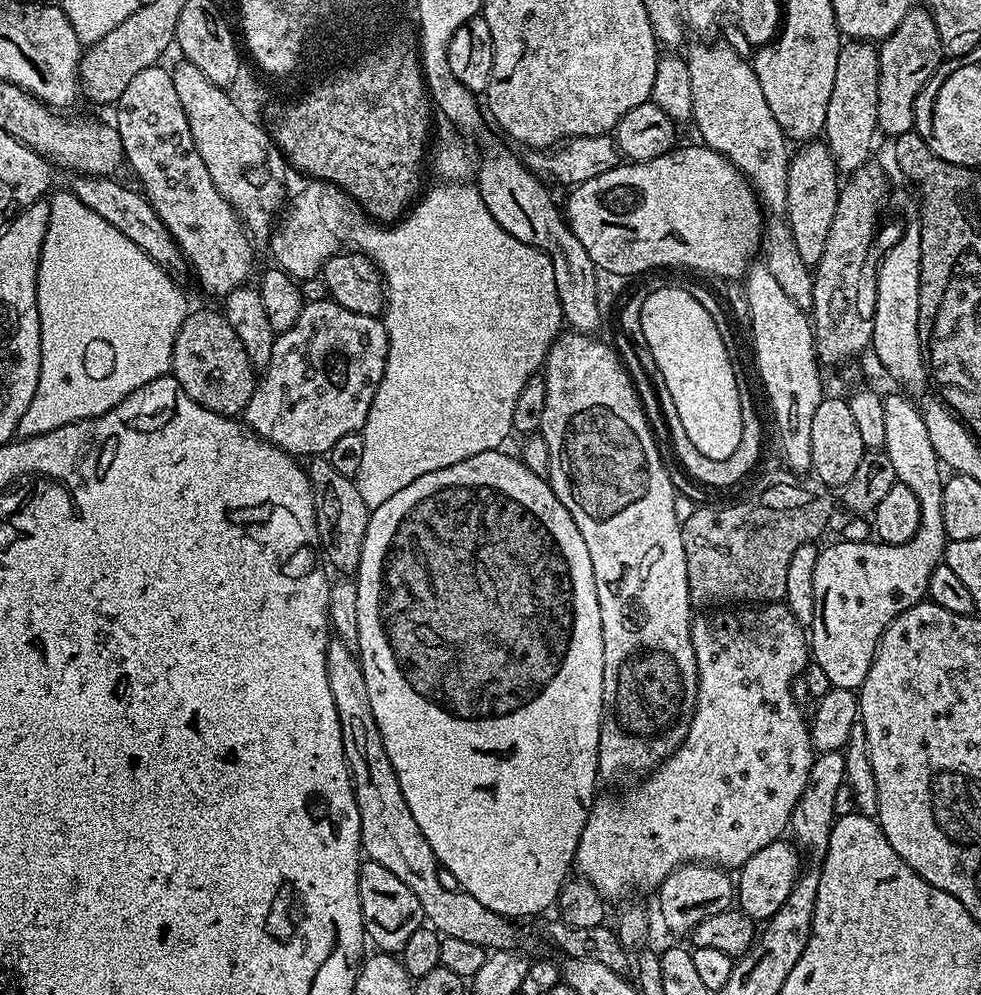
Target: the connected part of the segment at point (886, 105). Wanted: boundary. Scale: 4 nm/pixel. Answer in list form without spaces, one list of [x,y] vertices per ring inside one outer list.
[[[923,6],[909,8],[906,18],[879,45],[880,73],[878,74],[877,129],[889,138],[913,131],[916,127],[916,99],[926,82],[940,69],[945,59],[944,47],[938,38],[938,26],[932,13]]]

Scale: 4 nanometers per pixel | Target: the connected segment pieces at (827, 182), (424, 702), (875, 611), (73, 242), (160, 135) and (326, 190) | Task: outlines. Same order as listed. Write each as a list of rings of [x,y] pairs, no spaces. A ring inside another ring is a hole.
[[[804,142],[800,148],[791,153],[788,161],[788,177],[786,178],[786,198],[788,210],[786,219],[794,234],[794,246],[798,246],[798,258],[809,266],[815,266],[822,258],[822,250],[826,250],[826,237],[830,235],[830,222],[834,222],[834,210],[838,210],[838,198],[842,187],[841,173],[836,171],[836,163],[830,154],[827,144],[823,142]]]
[[[504,450],[474,454],[454,466],[446,466],[442,470],[422,474],[422,478],[414,478],[414,482],[410,482],[406,490],[398,490],[394,498],[389,498],[387,502],[382,502],[382,506],[371,509],[366,526],[366,538],[362,542],[362,558],[360,565],[356,567],[354,579],[358,590],[358,659],[366,682],[366,691],[370,693],[370,710],[374,714],[374,722],[378,722],[378,734],[382,734],[382,746],[386,746],[386,755],[390,757],[390,766],[394,766],[398,786],[402,786],[402,798],[406,798],[406,806],[410,806],[410,814],[414,814],[414,822],[418,822],[418,830],[422,830],[426,842],[430,842],[430,850],[434,850],[439,867],[450,870],[450,874],[458,878],[463,891],[478,898],[482,906],[494,910],[500,916],[509,918],[536,916],[547,908],[551,909],[560,896],[560,887],[564,885],[565,880],[569,879],[573,871],[578,838],[582,838],[588,811],[591,810],[594,797],[597,795],[598,738],[602,722],[602,678],[604,677],[602,614],[594,586],[594,566],[590,566],[590,550],[586,550],[586,542],[582,534],[578,534],[578,526],[574,526],[574,518],[570,518],[570,510],[566,510],[566,506],[558,502],[552,485],[547,479],[526,470],[524,463],[515,455],[507,456]]]
[[[900,392],[887,393],[884,396],[886,410],[886,442],[882,451],[894,465],[894,474],[899,483],[905,484],[918,498],[920,507],[920,525],[910,538],[910,542],[901,544],[886,544],[883,542],[850,542],[843,538],[837,539],[837,544],[820,548],[818,566],[814,566],[814,622],[810,625],[810,656],[818,665],[826,678],[830,678],[834,688],[850,688],[859,690],[866,674],[870,670],[870,662],[880,645],[880,639],[890,622],[899,612],[905,612],[921,603],[927,597],[930,574],[937,564],[941,563],[944,546],[948,543],[948,535],[942,522],[942,490],[945,477],[940,476],[942,463],[931,446],[926,422],[918,407],[917,401],[903,396]]]
[[[59,190],[51,193],[48,200],[50,206],[50,222],[46,226],[46,238],[42,242],[42,254],[40,255],[40,265],[38,266],[38,278],[36,279],[36,301],[38,302],[38,322],[40,323],[40,373],[38,374],[38,390],[34,390],[34,398],[30,398],[30,406],[26,406],[26,414],[16,427],[16,436],[23,438],[25,436],[37,436],[46,434],[50,430],[58,430],[58,426],[70,426],[79,420],[89,420],[95,416],[106,414],[118,402],[122,402],[134,390],[154,382],[160,376],[167,376],[172,370],[172,351],[174,350],[174,338],[182,326],[184,317],[190,311],[188,300],[184,297],[184,292],[179,288],[177,281],[163,268],[159,268],[153,260],[126,234],[118,234],[106,218],[98,218],[94,210],[87,208],[83,202],[74,195],[71,190]]]
[[[164,66],[142,70],[132,79],[130,86],[122,90],[114,111],[114,127],[120,135],[124,160],[136,171],[144,197],[154,206],[166,230],[170,230],[176,245],[182,250],[187,267],[196,271],[197,282],[217,298],[230,295],[236,288],[245,287],[247,280],[244,279],[252,272],[253,241],[241,224],[240,215],[233,210],[230,202],[226,202],[226,198],[222,198],[218,186],[214,186],[214,178],[210,178],[210,170],[206,170],[206,162],[202,162],[202,154],[198,154],[198,146],[194,146],[190,122],[186,122],[186,110],[182,110],[182,102],[178,102],[171,71],[167,67],[164,69]]]
[[[324,180],[309,181],[289,199],[282,220],[277,221],[268,242],[275,258],[275,265],[290,273],[293,279],[303,282],[315,279],[322,271],[325,261],[337,255],[339,234],[352,211],[352,203],[340,188]]]

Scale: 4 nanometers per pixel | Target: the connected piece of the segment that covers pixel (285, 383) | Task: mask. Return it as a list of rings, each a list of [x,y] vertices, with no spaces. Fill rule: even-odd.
[[[331,298],[307,302],[302,314],[298,314],[298,322],[294,322],[290,330],[277,335],[274,354],[270,354],[270,362],[263,369],[250,402],[244,407],[243,423],[290,456],[311,458],[325,455],[338,438],[363,429],[387,361],[388,335],[383,319],[354,314],[354,310],[338,306]]]

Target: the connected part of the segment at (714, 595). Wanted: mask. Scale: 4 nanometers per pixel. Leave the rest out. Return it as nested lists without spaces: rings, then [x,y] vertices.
[[[815,478],[805,484],[776,484],[753,500],[744,500],[737,508],[693,507],[690,518],[680,525],[682,546],[686,550],[686,578],[693,605],[756,606],[783,601],[786,594],[786,570],[798,546],[819,541],[832,516],[830,488]]]

